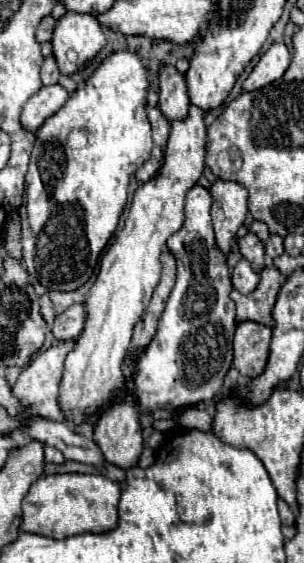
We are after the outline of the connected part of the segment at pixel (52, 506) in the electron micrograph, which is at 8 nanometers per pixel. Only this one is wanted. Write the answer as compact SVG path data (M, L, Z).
M53 473L35 481L23 499L21 531L37 533L53 539L65 539L87 531L103 533L117 527L117 505L121 489L119 483L105 475L83 473Z

